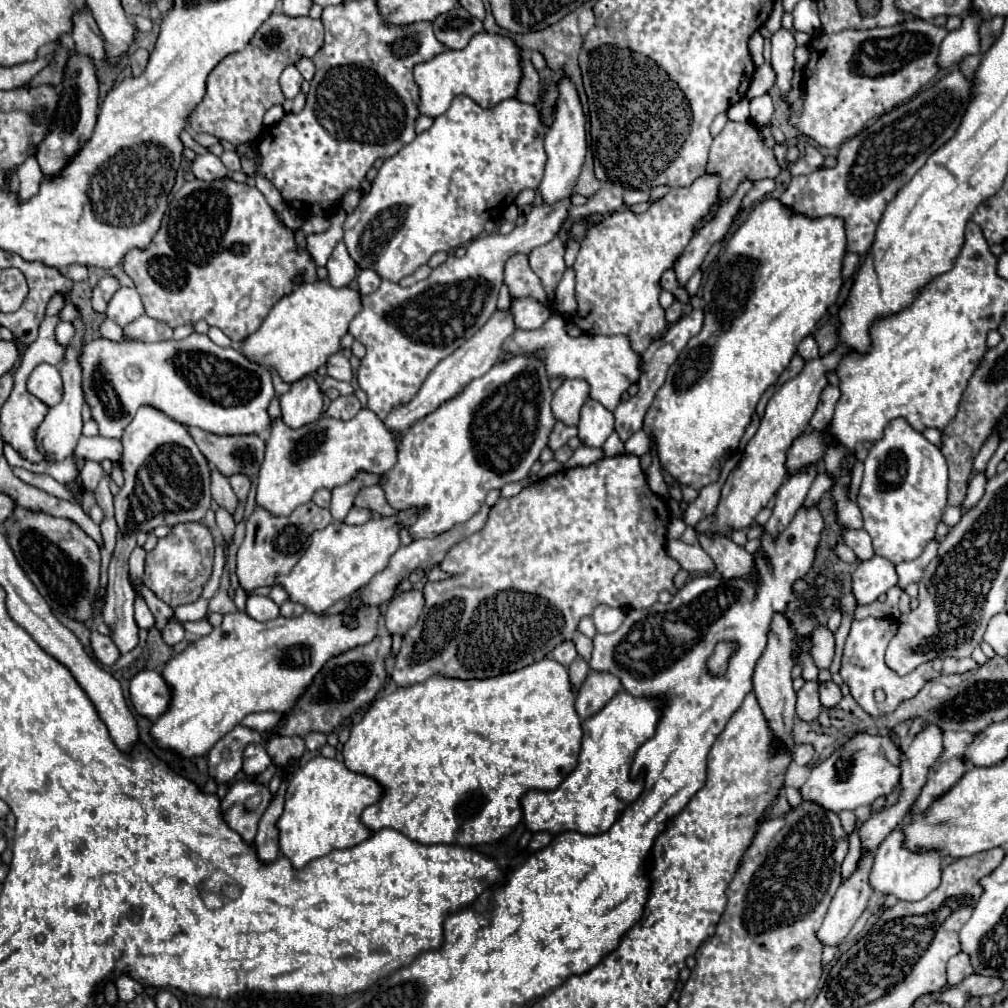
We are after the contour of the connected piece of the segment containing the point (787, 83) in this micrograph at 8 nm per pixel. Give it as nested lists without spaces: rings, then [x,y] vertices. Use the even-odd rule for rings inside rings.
[[[779,29],[773,37],[773,53],[771,53],[771,65],[777,73],[777,87],[781,93],[781,99],[787,101],[787,93],[791,91],[791,79],[793,79],[793,67],[795,67],[795,37],[787,29]]]

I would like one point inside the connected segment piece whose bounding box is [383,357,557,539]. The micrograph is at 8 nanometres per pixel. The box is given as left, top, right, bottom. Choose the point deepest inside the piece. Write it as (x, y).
(489, 435)

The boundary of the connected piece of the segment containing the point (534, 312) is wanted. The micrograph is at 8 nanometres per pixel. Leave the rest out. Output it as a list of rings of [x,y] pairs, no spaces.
[[[517,299],[513,301],[513,317],[519,329],[539,329],[551,315],[553,309],[549,303],[539,303],[535,299]]]

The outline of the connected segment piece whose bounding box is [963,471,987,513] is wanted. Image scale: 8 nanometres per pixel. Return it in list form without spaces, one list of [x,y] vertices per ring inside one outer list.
[[[985,471],[973,475],[973,479],[969,481],[969,487],[967,487],[967,495],[963,499],[963,513],[973,509],[973,505],[977,505],[977,501],[985,495],[985,483],[987,483]]]

